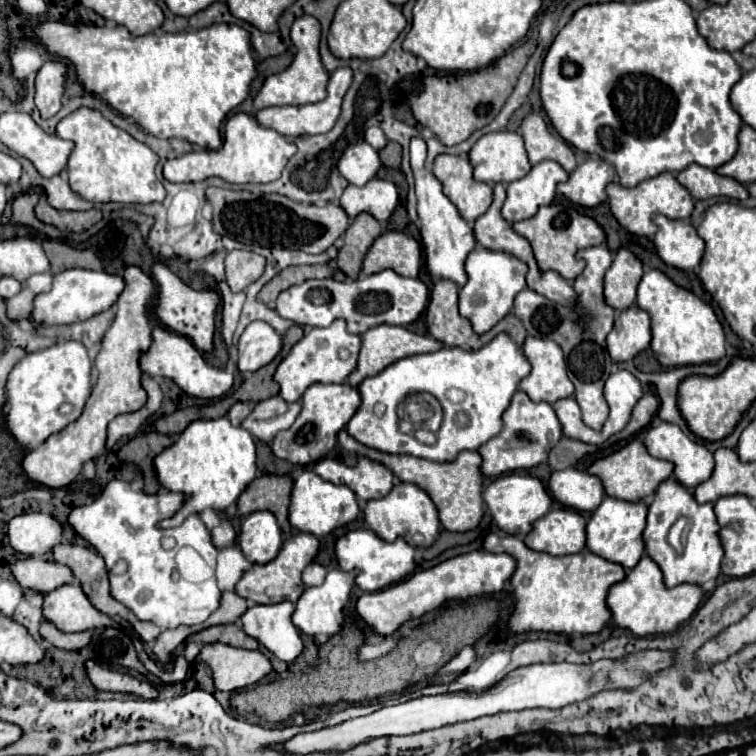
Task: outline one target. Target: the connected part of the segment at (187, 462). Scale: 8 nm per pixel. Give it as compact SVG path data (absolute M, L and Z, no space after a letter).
M228 417L214 421L200 419L190 423L180 433L178 441L154 459L154 465L162 487L190 495L172 519L160 523L160 527L176 527L186 519L186 515L202 513L206 507L222 511L240 497L256 477L256 443L246 429L230 425Z

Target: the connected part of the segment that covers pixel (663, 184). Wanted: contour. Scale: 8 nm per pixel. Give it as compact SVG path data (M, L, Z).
M660 173L652 179L646 179L638 183L636 187L628 189L622 187L620 183L610 183L606 187L608 193L608 203L612 215L618 219L618 223L628 229L634 235L654 235L654 215L666 215L668 219L688 219L692 209L694 209L694 199L688 193L686 187L682 187L672 173Z

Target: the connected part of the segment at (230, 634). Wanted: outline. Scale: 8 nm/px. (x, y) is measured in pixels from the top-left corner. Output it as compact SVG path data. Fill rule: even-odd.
M232 623L232 625L216 625L216 627L208 627L192 637L188 637L188 641L196 641L198 645L204 643L226 643L232 647L242 647L242 649L258 649L258 641L254 637L248 637L240 625Z

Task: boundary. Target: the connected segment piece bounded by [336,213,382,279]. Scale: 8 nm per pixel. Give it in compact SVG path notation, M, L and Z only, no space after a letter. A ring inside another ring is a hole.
M368 213L358 215L352 221L352 225L346 229L344 247L338 251L338 257L336 257L338 269L344 271L350 279L356 279L368 247L374 243L374 239L380 233L382 233L382 227L372 215Z

